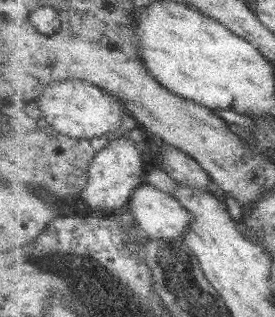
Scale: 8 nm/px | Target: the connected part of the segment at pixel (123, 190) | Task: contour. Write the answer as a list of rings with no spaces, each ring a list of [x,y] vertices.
[[[126,136],[110,140],[105,148],[96,152],[88,173],[89,183],[79,194],[94,214],[100,214],[103,210],[119,212],[127,207],[133,192],[142,184],[143,174],[147,172],[148,164],[141,160],[141,155],[139,144]]]

